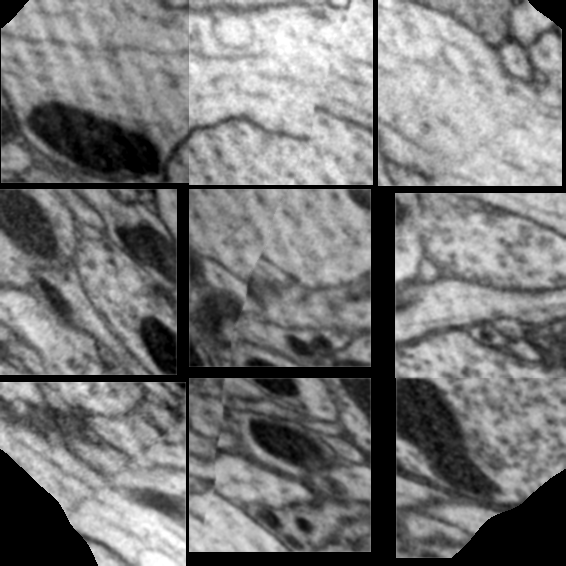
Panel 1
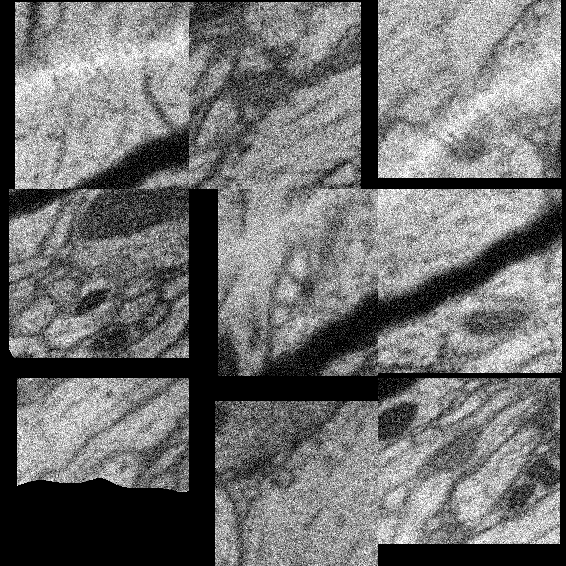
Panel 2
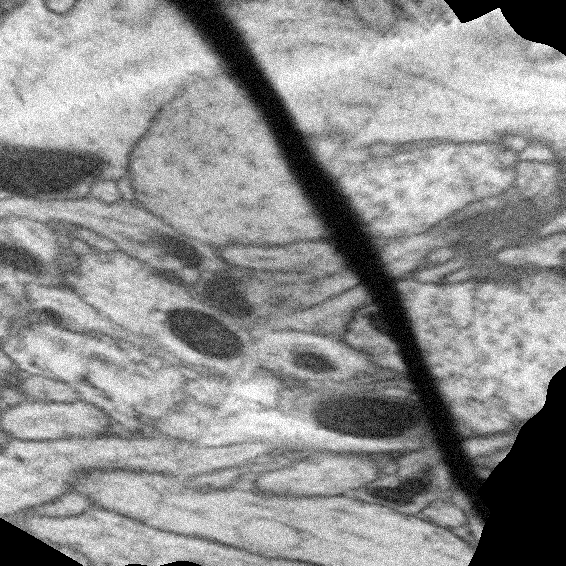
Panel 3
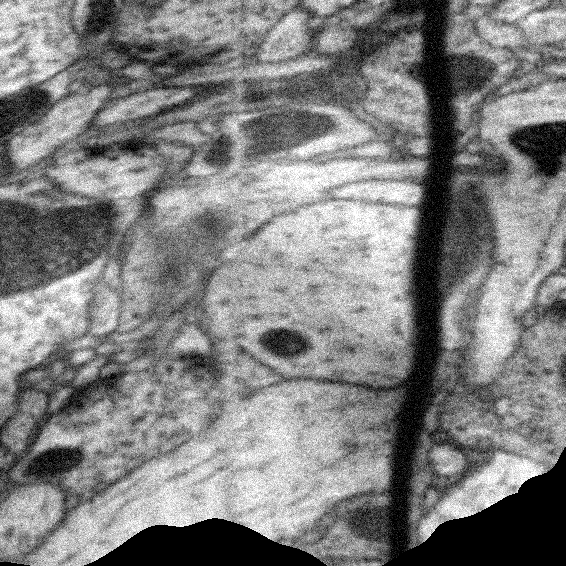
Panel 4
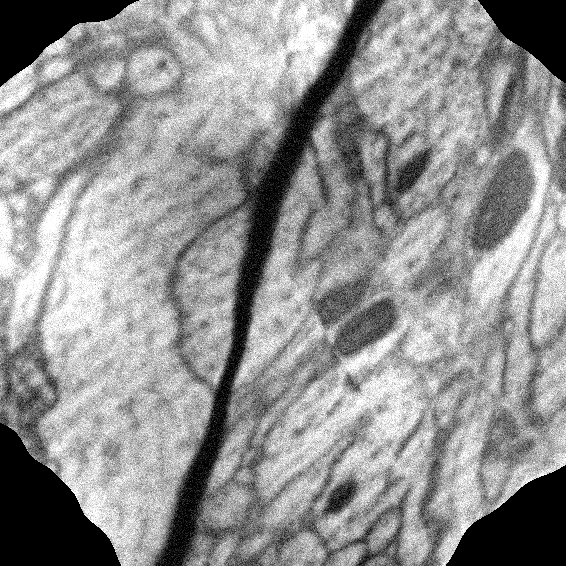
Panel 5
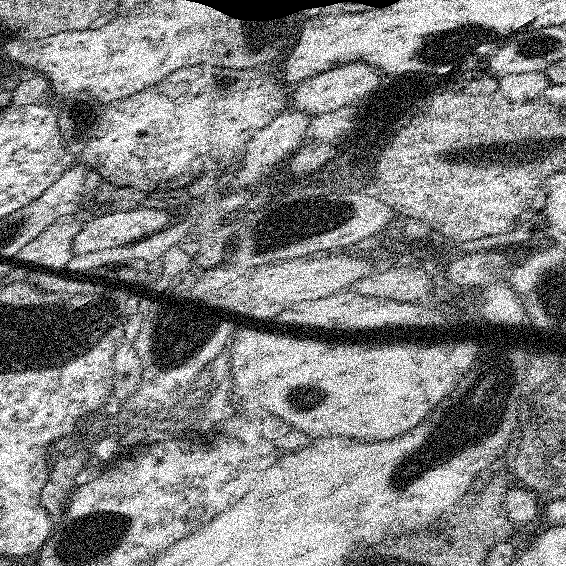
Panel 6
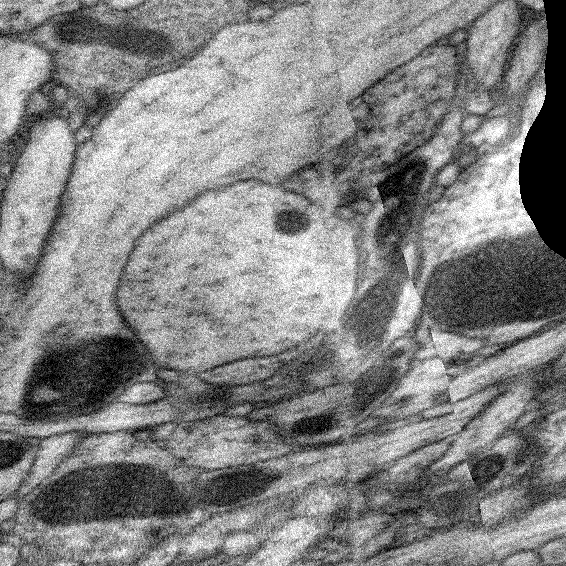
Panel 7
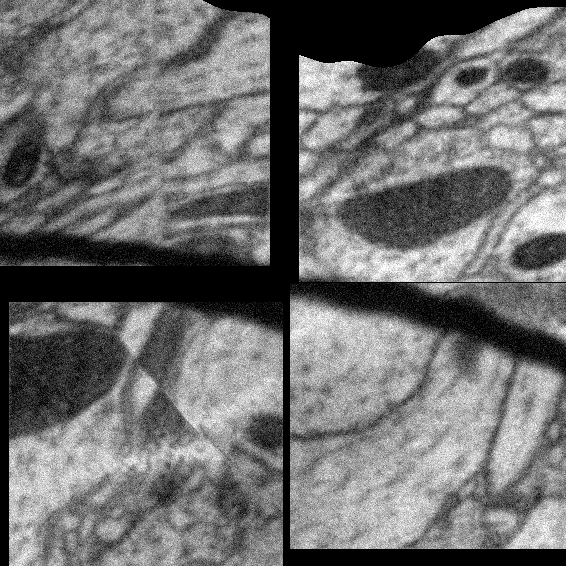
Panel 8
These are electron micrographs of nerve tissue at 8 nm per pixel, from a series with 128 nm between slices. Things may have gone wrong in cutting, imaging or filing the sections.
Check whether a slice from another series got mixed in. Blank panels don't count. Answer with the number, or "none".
none

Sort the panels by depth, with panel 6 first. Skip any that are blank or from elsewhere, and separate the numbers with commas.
6, 4, 8, 7, 2, 1, 3, 5

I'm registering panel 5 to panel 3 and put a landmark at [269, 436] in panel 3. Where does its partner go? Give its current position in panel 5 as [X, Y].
[486, 302]

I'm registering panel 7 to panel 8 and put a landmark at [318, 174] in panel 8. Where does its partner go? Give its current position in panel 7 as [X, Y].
[219, 528]

